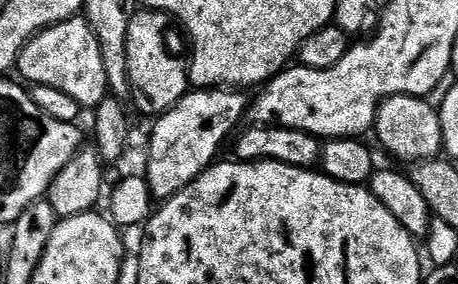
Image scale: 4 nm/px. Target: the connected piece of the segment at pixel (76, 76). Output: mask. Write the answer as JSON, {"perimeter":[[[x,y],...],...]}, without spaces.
{"perimeter":[[[78,22],[54,24],[28,40],[19,53],[18,72],[25,79],[20,78],[25,84],[58,89],[79,103],[81,108],[95,109],[106,98],[108,91],[106,69],[94,31],[87,22]]]}

